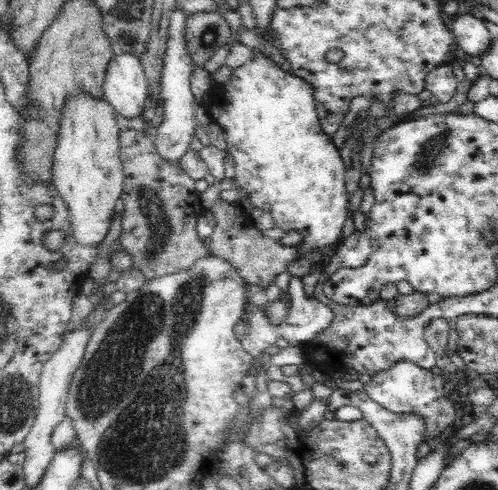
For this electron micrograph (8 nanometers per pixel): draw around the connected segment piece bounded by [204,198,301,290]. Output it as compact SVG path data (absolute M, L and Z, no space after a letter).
M219 198L213 205L210 211L214 215L215 226L212 234L204 238L204 245L211 254L232 264L246 283L266 290L279 274L287 272L290 262L301 258L299 246L283 246L278 240L263 235L262 230L252 224L250 214L238 209L236 204L228 204Z

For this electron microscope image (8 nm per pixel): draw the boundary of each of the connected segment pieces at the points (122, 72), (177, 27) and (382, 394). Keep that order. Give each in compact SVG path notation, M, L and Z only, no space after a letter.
M116 52L109 60L103 98L114 112L138 118L148 108L149 84L140 62L132 53Z
M174 4L170 18L168 20L168 39L166 40L166 52L162 60L162 78L160 78L160 87L162 87L162 121L158 126L157 136L154 137L156 151L165 160L179 164L181 166L182 156L190 150L190 144L196 136L197 123L194 119L194 95L190 89L190 77L193 71L191 60L187 53L187 40L185 40L185 26L187 16Z
M396 362L390 370L375 374L363 391L382 408L395 414L416 414L424 417L424 441L435 442L453 427L456 410L448 401L444 384L446 379L439 370L426 370L413 362Z

